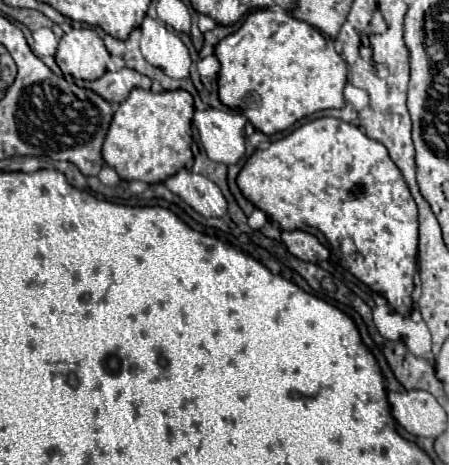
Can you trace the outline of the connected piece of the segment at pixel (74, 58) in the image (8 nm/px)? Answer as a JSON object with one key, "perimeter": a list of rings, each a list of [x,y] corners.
{"perimeter":[[[73,28],[59,40],[55,62],[63,74],[81,80],[97,80],[107,70],[109,52],[91,28]]]}

